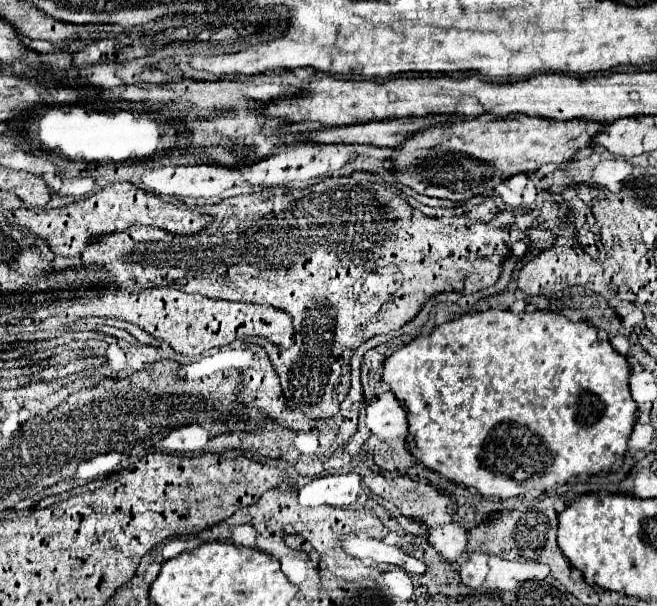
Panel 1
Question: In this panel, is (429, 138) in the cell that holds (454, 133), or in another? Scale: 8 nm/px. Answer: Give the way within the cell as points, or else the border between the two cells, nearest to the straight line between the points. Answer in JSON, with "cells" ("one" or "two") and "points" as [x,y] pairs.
{"cells":"one","points":[[441,138]]}

